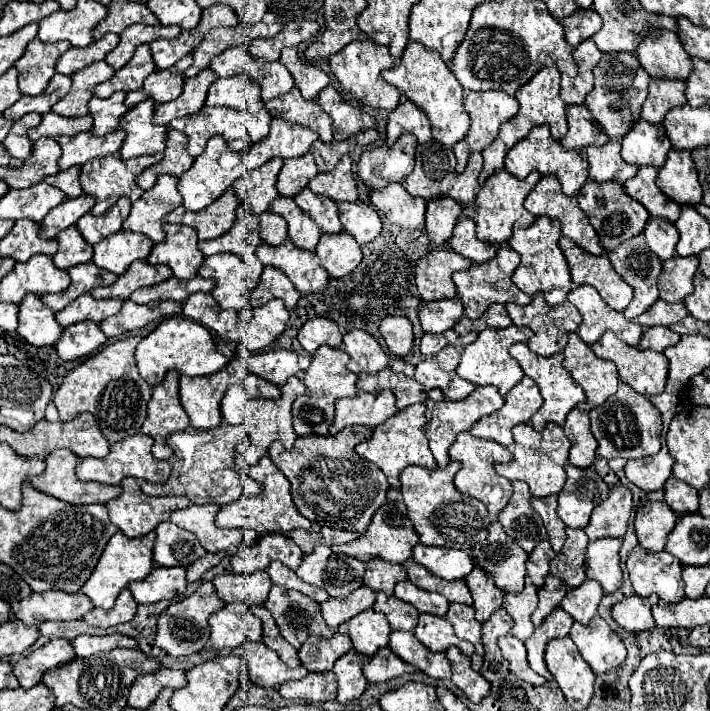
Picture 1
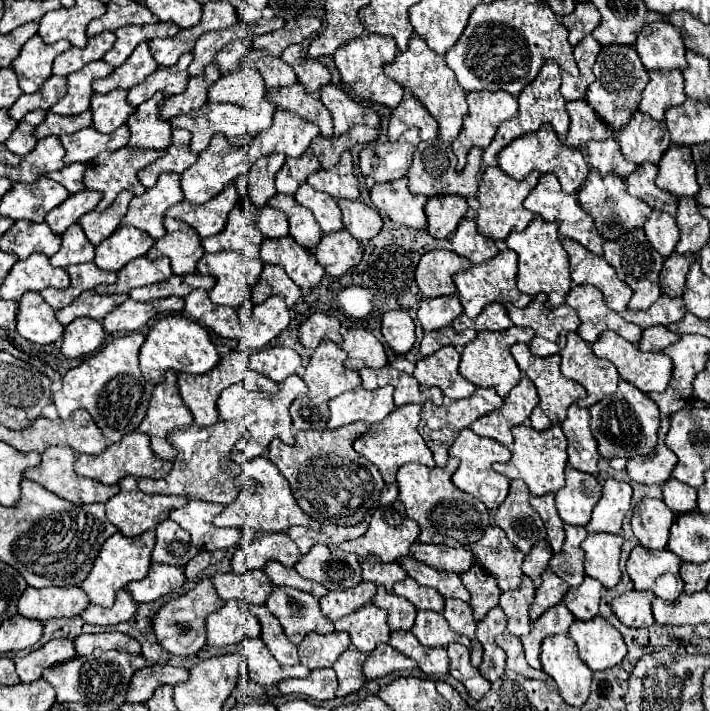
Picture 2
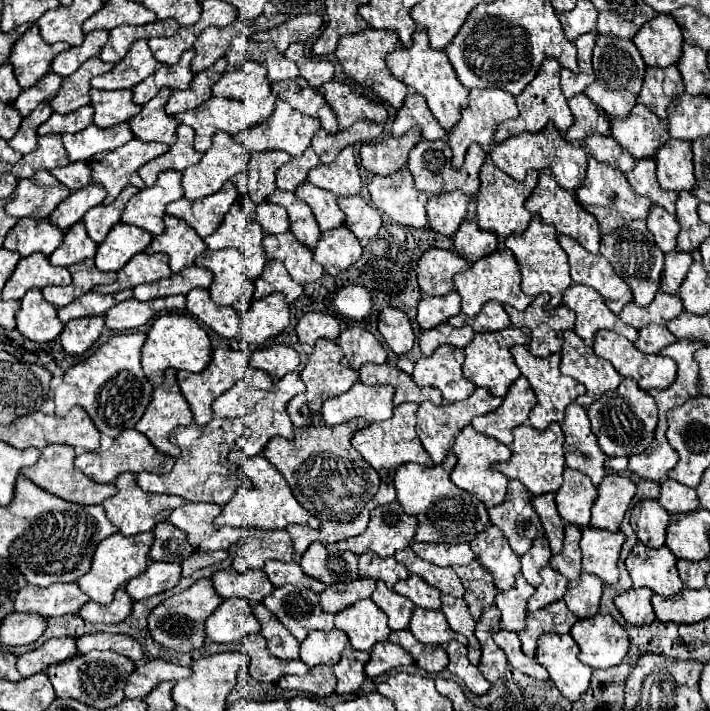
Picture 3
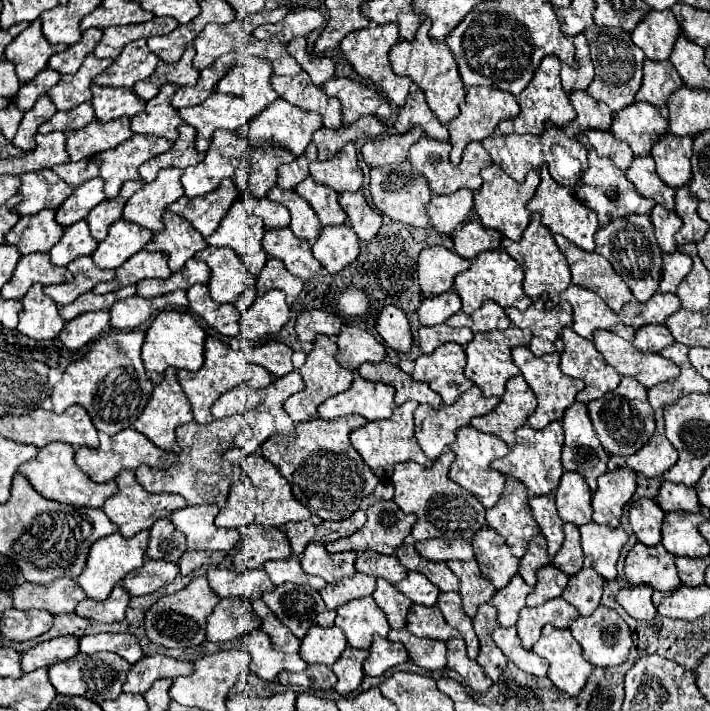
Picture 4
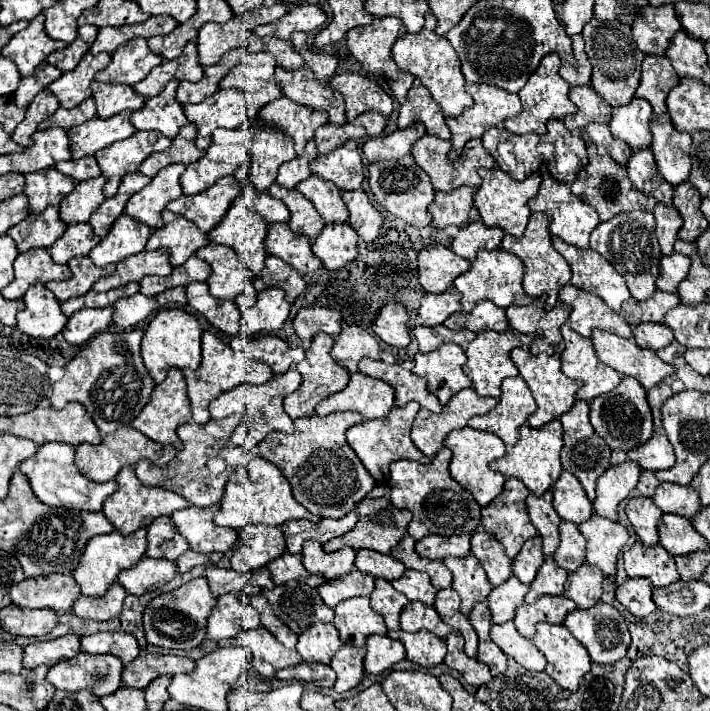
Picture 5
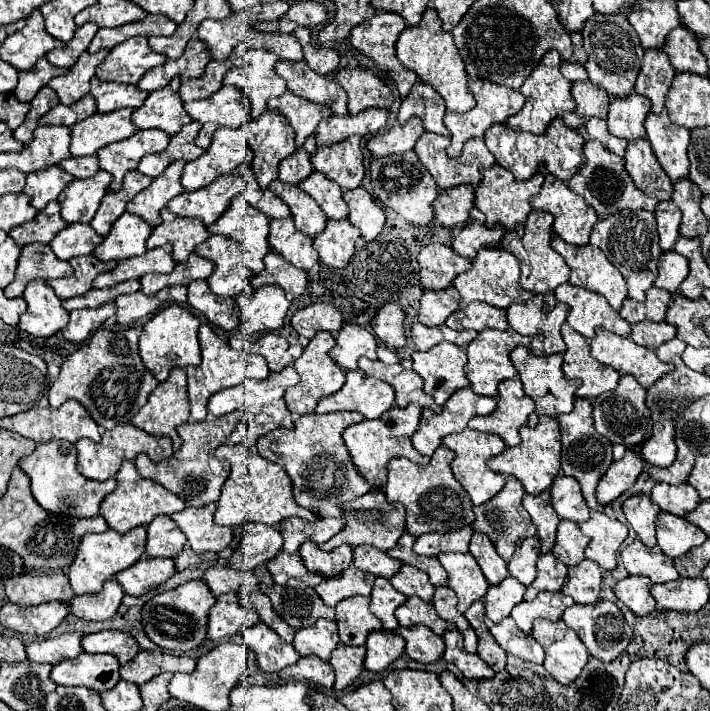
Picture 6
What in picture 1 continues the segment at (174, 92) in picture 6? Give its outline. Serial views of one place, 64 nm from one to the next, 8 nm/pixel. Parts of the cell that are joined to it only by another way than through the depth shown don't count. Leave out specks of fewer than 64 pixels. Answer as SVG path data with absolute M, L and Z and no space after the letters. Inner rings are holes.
M144 100L140 106L134 106L120 122L120 128L126 132L126 142L120 150L122 158L134 158L144 154L156 154L166 148L168 128L154 124L154 104Z

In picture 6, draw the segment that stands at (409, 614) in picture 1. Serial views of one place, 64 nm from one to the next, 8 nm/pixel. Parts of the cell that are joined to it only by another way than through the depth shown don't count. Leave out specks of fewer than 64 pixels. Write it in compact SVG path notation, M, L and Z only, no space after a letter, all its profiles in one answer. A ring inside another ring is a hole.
M376 578L370 600L372 600L370 602L370 612L374 612L374 616L380 618L384 630L396 630L398 620L396 620L394 612L406 600L406 596L396 592L388 578Z

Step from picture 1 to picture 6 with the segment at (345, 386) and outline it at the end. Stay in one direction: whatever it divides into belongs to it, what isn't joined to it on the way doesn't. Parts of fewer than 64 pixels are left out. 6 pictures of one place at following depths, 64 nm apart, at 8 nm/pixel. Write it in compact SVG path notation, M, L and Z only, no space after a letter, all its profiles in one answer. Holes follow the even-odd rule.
M316 332L316 336L304 348L302 356L294 362L294 368L298 372L298 376L300 376L300 382L296 386L288 388L288 392L284 394L284 400L286 400L286 404L288 404L288 408L290 408L292 414L302 416L302 414L314 412L314 408L316 408L316 404L318 404L320 398L338 392L342 388L342 384L346 382L344 370L328 354L334 348L334 344L336 344L336 340L334 340L334 336L330 332Z

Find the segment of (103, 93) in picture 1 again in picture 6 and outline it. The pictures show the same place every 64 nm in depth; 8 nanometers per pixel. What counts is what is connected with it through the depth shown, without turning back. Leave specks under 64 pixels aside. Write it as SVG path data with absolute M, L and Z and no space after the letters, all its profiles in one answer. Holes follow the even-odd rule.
M146 36L130 38L110 50L100 66L96 66L96 76L100 80L112 80L122 84L138 84L138 80L154 66L164 64L168 58L156 54L148 46Z

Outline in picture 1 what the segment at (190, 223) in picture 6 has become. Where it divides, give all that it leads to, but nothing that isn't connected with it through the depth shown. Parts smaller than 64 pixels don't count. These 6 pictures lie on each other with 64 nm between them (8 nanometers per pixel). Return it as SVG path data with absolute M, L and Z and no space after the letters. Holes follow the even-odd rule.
M164 224L164 232L166 232L166 238L152 246L152 252L146 260L150 264L168 264L172 268L174 276L180 280L194 278L198 268L202 266L202 260L204 260L204 254L198 250L196 230L190 226L182 226L182 224Z

